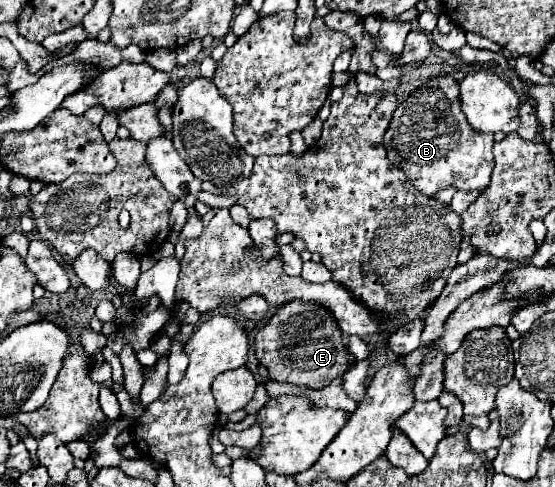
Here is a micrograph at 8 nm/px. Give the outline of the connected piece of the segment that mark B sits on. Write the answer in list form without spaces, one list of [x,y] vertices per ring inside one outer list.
[[[435,76],[403,100],[383,136],[387,158],[405,172],[421,194],[433,196],[449,186],[471,192],[483,190],[493,172],[493,134],[475,132],[459,108],[459,86],[453,76]]]

